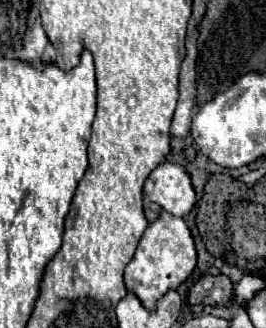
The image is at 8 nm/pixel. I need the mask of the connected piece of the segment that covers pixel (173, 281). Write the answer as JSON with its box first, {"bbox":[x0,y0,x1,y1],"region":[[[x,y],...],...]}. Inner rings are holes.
{"bbox":[125,211,197,311],"region":[[[159,211],[157,221],[147,225],[133,259],[125,267],[125,287],[133,291],[149,311],[153,311],[157,299],[165,295],[169,289],[177,289],[191,275],[195,263],[197,263],[195,243],[185,221],[173,217],[167,211]]]}

